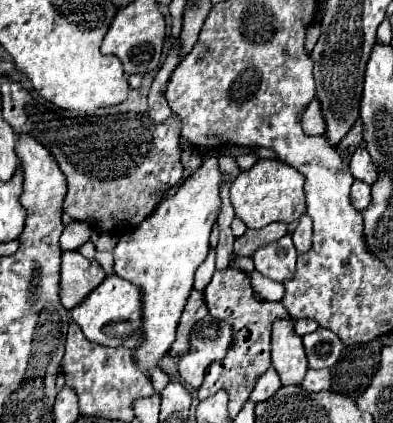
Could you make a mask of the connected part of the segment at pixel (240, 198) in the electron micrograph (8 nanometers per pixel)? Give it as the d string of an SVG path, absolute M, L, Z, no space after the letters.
M261 159L249 171L241 171L239 177L231 183L231 203L235 207L235 215L249 229L263 229L269 223L293 223L297 221L307 205L305 205L305 177L277 159Z

